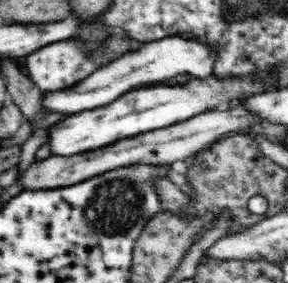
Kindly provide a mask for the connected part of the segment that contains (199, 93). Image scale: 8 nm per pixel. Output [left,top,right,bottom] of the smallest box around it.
[47,75,235,158]

